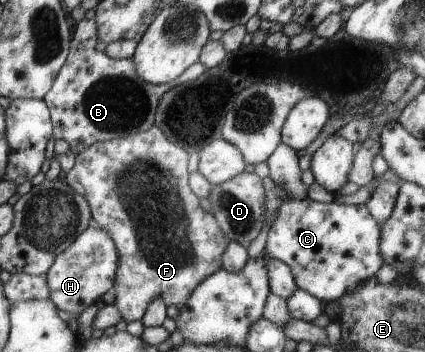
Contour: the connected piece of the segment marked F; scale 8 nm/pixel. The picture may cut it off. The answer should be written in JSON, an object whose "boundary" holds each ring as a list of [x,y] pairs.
{"boundary":[[[153,126],[123,139],[97,141],[89,145],[76,154],[75,165],[63,176],[69,187],[89,203],[94,224],[105,229],[115,241],[119,265],[109,300],[128,324],[141,319],[155,297],[161,296],[166,307],[181,309],[193,289],[223,267],[223,251],[231,239],[225,237],[214,215],[201,207],[200,197],[190,189],[188,159],[189,155],[183,148],[169,141],[159,127]]]}

